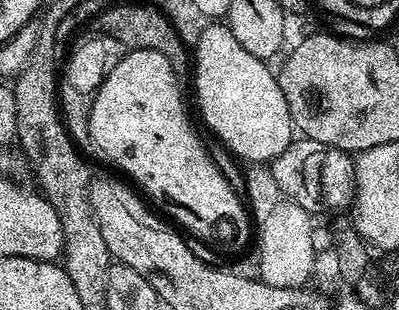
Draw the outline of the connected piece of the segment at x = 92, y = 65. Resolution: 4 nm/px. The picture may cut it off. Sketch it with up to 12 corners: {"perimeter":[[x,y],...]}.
{"perimeter":[[92,33],[58,79],[60,113],[81,152],[96,151],[90,109],[126,48]]}

